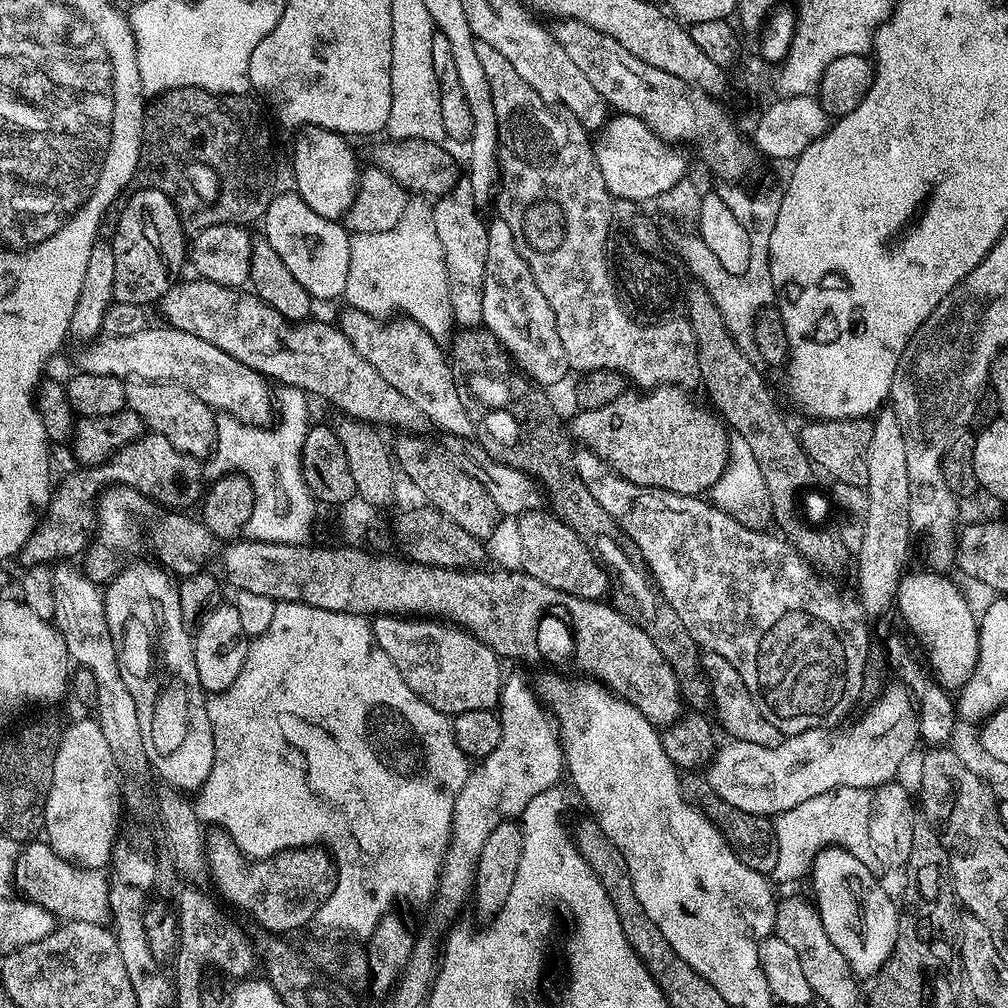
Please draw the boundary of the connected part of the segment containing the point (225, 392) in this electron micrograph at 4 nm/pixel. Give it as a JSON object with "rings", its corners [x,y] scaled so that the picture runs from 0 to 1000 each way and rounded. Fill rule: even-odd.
{"rings":[[[148,323],[126,335],[103,333],[96,336],[86,344],[78,364],[89,371],[180,381],[215,410],[228,412],[242,421],[262,423],[267,420],[268,385],[266,389],[263,374],[228,355],[224,347],[216,347],[216,343],[200,339],[200,335],[192,335],[192,331],[185,331],[170,323],[162,324]]]}

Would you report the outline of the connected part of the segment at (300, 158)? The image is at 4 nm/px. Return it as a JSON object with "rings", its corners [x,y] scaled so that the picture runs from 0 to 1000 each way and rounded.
{"rings":[[[306,124],[297,128],[294,132],[292,141],[292,151],[290,153],[290,167],[292,169],[293,189],[297,191],[301,199],[313,212],[317,212],[321,216],[336,219],[340,217],[346,206],[350,202],[353,195],[353,185],[356,180],[357,164],[353,159],[353,155],[348,145],[343,141],[344,136],[336,131],[327,130],[326,127],[312,126]]]}

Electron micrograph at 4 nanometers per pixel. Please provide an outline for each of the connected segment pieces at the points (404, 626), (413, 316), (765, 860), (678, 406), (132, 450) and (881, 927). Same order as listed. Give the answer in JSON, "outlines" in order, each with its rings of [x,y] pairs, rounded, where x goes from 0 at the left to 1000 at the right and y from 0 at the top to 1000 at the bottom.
{"outlines":[[[[377,609],[368,616],[369,628],[373,639],[395,661],[395,669],[411,685],[415,692],[427,696],[431,704],[441,706],[445,712],[462,704],[488,704],[496,697],[496,681],[500,678],[501,668],[496,667],[497,652],[476,636],[467,627],[444,617],[430,617],[425,613],[398,613],[393,609]]],[[[421,208],[418,214],[401,214],[391,228],[379,228],[379,232],[352,231],[347,237],[347,272],[343,272],[340,297],[345,298],[346,307],[372,315],[388,314],[388,310],[394,306],[398,314],[417,321],[433,338],[439,338],[439,333],[445,332],[444,324],[449,324],[450,318],[442,280],[442,256],[438,256],[438,240],[435,240],[435,228],[431,228],[428,209]]],[[[683,764],[676,769],[675,783],[682,798],[687,798],[708,820],[720,831],[720,835],[730,844],[731,851],[744,863],[752,863],[764,867],[772,856],[772,831],[767,814],[760,810],[740,808],[740,804],[732,804],[732,800],[724,800],[704,780],[701,769],[690,764]]],[[[652,383],[642,387],[620,387],[613,395],[609,395],[609,399],[601,399],[601,403],[593,403],[593,407],[575,407],[570,411],[571,414],[567,417],[567,429],[575,436],[574,439],[582,444],[584,448],[588,448],[593,454],[597,454],[603,463],[616,472],[618,476],[629,478],[633,482],[653,488],[668,488],[674,492],[693,492],[705,489],[708,478],[712,478],[712,474],[716,474],[716,470],[723,467],[722,460],[722,433],[724,434],[723,426],[720,424],[717,416],[705,404],[693,401],[690,397],[686,397],[679,390],[680,386],[675,383]]],[[[148,428],[104,460],[92,464],[76,463],[76,468],[69,469],[61,480],[59,477],[55,481],[52,496],[40,519],[20,547],[19,559],[22,558],[24,563],[32,563],[36,560],[52,562],[71,554],[67,552],[77,551],[83,543],[86,545],[97,528],[97,497],[101,489],[112,482],[124,480],[165,504],[189,505],[187,503],[199,495],[204,484],[198,460],[195,453],[177,446],[160,429]]],[[[828,839],[813,842],[804,860],[805,892],[819,923],[819,931],[831,938],[835,950],[839,950],[845,963],[853,970],[872,965],[884,949],[895,925],[894,910],[893,913],[889,910],[889,897],[869,874],[865,864],[862,858],[851,855],[847,847]]]]}

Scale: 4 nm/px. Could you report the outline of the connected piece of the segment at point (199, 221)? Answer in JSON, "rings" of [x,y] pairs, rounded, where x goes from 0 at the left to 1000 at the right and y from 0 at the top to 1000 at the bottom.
{"rings":[[[174,87],[171,91],[164,91],[163,94],[150,104],[143,120],[143,137],[139,141],[139,165],[137,168],[137,179],[144,187],[161,188],[171,197],[172,204],[175,205],[175,211],[179,217],[179,222],[183,225],[184,231],[193,232],[204,228],[208,224],[217,222],[237,222],[239,224],[250,224],[250,221],[261,219],[264,208],[268,204],[272,193],[270,188],[270,179],[266,176],[266,159],[262,154],[266,151],[270,139],[266,136],[266,131],[262,128],[262,115],[258,112],[259,104],[255,102],[249,94],[241,95],[219,95],[212,91],[204,91],[199,87]]]}

